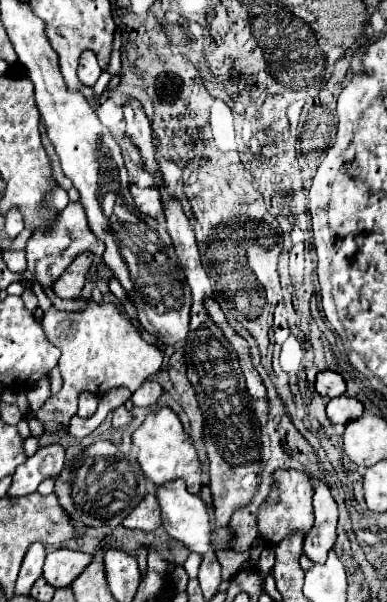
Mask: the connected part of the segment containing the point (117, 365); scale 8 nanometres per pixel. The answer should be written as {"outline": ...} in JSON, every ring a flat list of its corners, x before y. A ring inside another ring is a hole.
{"outline":[[89,301,83,311,59,311,51,307,45,313,41,327,45,329,49,341,61,351,59,369,63,375,63,387,57,395,48,399,36,415,44,424,56,422,59,437,67,435,69,421,77,415,77,399,83,391,93,395,105,395,113,387,127,387,129,391,135,391,143,381,157,373,163,363,163,353,145,343,131,321,125,319,111,303]]}

